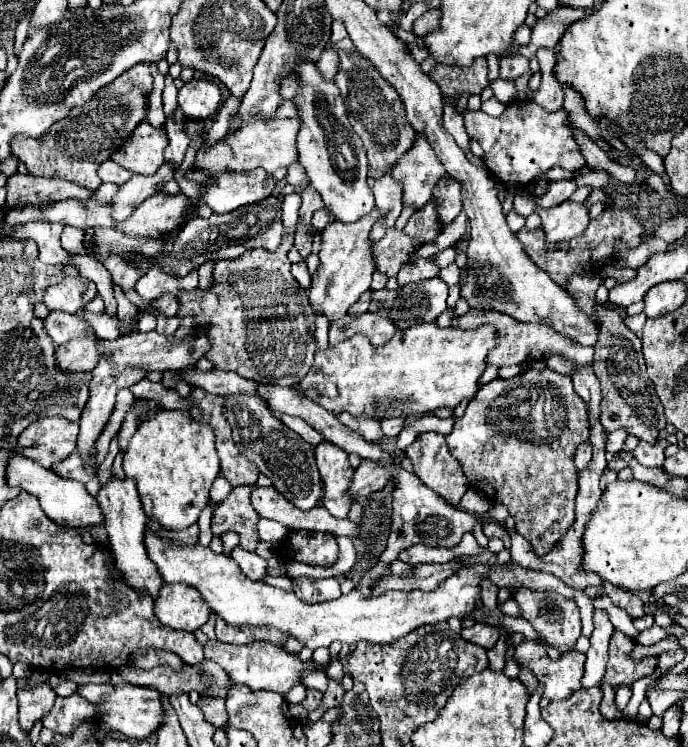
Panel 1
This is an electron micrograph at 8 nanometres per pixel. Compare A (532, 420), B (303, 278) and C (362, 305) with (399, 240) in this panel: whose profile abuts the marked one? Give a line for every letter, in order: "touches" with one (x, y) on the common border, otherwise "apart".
A: apart
B: apart
C: apart

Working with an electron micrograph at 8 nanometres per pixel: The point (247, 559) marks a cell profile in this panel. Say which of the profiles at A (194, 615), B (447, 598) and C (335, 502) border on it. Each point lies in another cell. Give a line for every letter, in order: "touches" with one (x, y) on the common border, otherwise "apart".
A: apart
B: touches (242, 571)
C: apart

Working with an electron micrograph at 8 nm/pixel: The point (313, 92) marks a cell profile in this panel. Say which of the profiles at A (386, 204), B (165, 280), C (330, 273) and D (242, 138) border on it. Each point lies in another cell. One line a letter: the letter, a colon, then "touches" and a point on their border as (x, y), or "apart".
A: touches (374, 198)
B: apart
C: touches (354, 222)
D: touches (297, 137)

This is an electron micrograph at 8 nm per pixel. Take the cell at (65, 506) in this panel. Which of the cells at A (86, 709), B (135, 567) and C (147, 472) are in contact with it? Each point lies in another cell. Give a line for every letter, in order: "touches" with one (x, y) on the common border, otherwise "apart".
A: apart
B: touches (101, 511)
C: apart

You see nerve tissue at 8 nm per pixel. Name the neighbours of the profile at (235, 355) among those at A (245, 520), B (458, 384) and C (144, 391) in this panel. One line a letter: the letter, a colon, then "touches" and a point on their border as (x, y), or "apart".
A: apart
B: touches (309, 367)
C: apart

